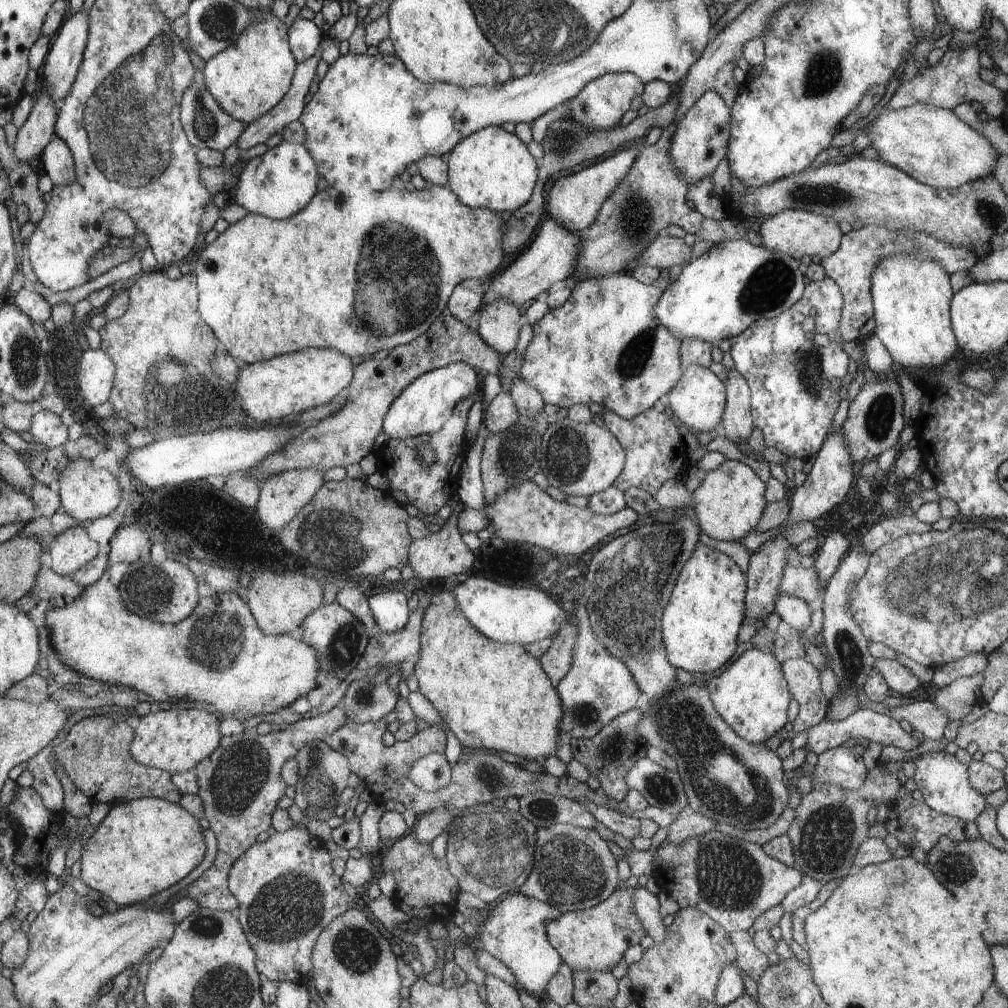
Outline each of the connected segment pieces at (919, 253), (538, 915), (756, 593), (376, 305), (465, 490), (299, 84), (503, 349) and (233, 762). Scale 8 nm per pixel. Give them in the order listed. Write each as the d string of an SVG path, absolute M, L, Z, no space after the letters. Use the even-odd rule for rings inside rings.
M868 224L856 226L844 234L843 244L834 254L817 259L825 270L825 276L836 282L844 293L844 308L839 331L845 341L859 342L867 337L868 330L872 327L872 318L875 316L874 296L871 294L873 276L880 262L884 258L892 258L894 254L907 254L912 258L934 260L939 262L950 276L959 271L970 270L977 262L976 256L969 248L953 248L947 242L942 242L924 232L916 232L916 230L896 232L888 230L885 226Z
M513 893L492 905L488 918L478 929L474 945L504 962L521 988L539 998L545 997L548 982L563 963L558 951L548 942L547 924L561 916L559 908L551 903Z
M778 534L758 548L749 559L747 615L748 620L756 618L765 626L766 616L774 610L774 600L778 600L786 569L786 548L788 536Z
M429 184L426 190L414 190L414 192L391 187L390 190L384 190L384 192L371 192L365 195L359 192L352 194L334 188L334 186L327 186L325 190L312 197L307 206L306 210L302 209L298 214L287 219L274 219L248 213L242 220L228 226L200 252L193 271L199 280L199 289L202 291L200 293L200 316L214 331L216 338L224 344L224 351L234 358L240 358L241 362L252 364L267 361L276 356L306 350L310 347L332 348L342 351L350 358L372 356L382 349L391 351L397 346L414 341L422 333L426 333L441 317L442 310L447 307L451 294L462 281L484 280L484 276L496 275L504 262L502 250L504 250L503 241L507 234L507 222L503 220L500 213L494 210L466 206L449 187ZM366 254L374 254L374 276L370 276L370 272L366 272L368 276L364 274L364 270L368 270L368 266L372 264L370 258L364 258Z
M482 418L482 426L478 432L474 446L469 447L462 468L460 469L460 480L458 480L458 498L464 508L474 508L476 510L486 509L486 499L483 493L483 482L481 479L481 456L484 442L488 436L488 429Z
M317 54L304 62L298 63L295 70L294 80L287 96L279 102L279 105L264 114L258 121L251 122L239 137L238 148L246 151L258 144L264 144L270 136L282 131L290 122L298 120L302 116L302 110L307 102L304 98L308 96L308 88L312 86L312 80L316 76L316 67L321 57Z
M508 300L483 304L476 316L476 330L492 350L508 356L516 346L520 332L520 310Z
M336 705L320 716L299 720L284 731L275 730L260 735L254 729L242 734L226 735L220 741L219 748L195 766L200 788L198 795L206 808L204 819L216 835L218 851L212 866L187 886L188 897L196 900L200 907L236 912L239 899L230 889L231 868L254 846L258 832L266 832L266 828L270 828L270 816L276 810L278 800L285 795L287 786L282 775L283 766L294 759L304 745L324 740L326 735L336 732L347 722L346 710Z

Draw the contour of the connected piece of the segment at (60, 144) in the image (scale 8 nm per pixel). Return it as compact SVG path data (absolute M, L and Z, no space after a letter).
M55 136L37 161L41 174L46 174L54 186L66 186L76 182L75 160L71 149L63 139Z

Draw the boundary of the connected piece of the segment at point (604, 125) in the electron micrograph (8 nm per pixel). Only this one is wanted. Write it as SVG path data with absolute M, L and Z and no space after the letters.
M608 73L588 82L580 93L568 100L570 111L566 117L591 130L608 130L615 127L630 110L630 100L642 94L642 79L632 73Z

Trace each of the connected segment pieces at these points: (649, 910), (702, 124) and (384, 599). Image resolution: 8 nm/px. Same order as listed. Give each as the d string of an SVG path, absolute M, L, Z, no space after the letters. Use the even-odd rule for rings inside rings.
M636 886L636 910L654 942L658 944L666 942L667 930L662 922L658 897L646 887Z
M707 91L695 102L684 118L680 118L671 144L672 162L680 178L691 187L698 180L711 176L721 160L726 158L730 142L731 109L716 91Z
M381 592L369 596L368 602L380 631L392 634L407 626L411 611L402 592Z

